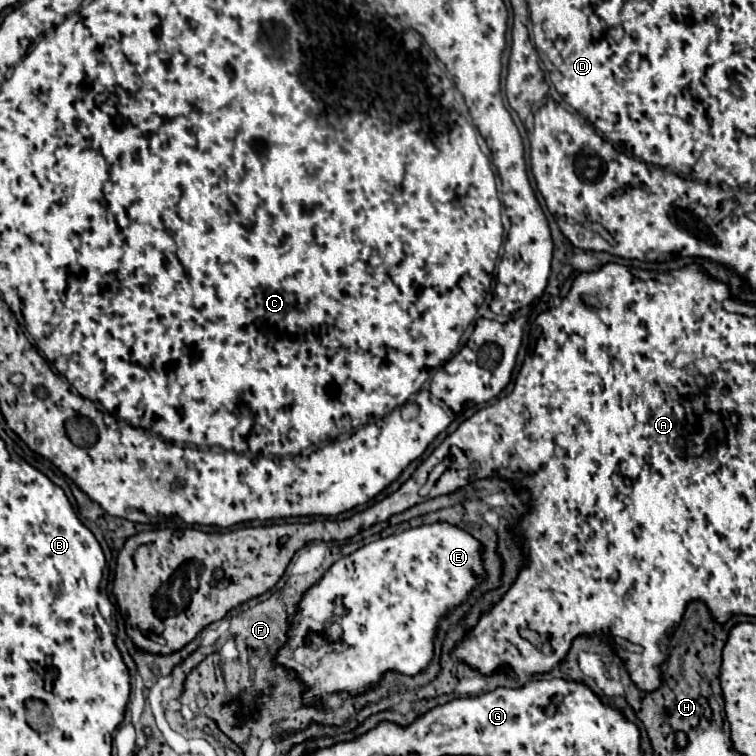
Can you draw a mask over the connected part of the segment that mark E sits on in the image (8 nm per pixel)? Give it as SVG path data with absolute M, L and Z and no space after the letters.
M438 521L438 523L420 525L420 527L402 531L402 533L398 533L398 535L390 535L390 537L384 537L384 539L376 539L376 541L372 541L372 543L360 547L358 551L354 551L354 553L350 553L350 555L338 559L338 561L322 575L322 579L320 579L318 583L314 583L314 585L306 591L306 595L302 595L302 599L298 601L298 611L296 611L296 615L302 613L302 615L310 615L310 617L330 617L332 611L334 611L334 607L336 607L336 603L340 603L340 605L342 605L342 613L344 613L344 615L340 617L340 639L348 645L348 651L344 651L342 655L338 655L338 659L334 659L332 675L326 675L326 673L322 673L322 671L310 671L310 669L298 665L298 663L288 655L288 649L286 649L286 647L282 647L282 651L278 651L278 655L274 655L274 665L276 665L276 667L284 667L284 669L288 669L288 671L292 671L292 673L296 675L296 679L304 685L302 705L304 705L304 707L314 707L314 709L326 709L328 697L334 695L334 693L346 693L346 695L350 695L350 697L354 697L354 691L366 693L368 689L378 687L380 681L382 681L382 677L384 677L386 673L402 673L402 675L418 675L418 673L422 673L422 671L430 665L430 661L432 661L432 655L434 655L434 637L436 637L436 633L438 633L440 619L446 615L446 611L450 611L450 609L454 609L454 607L466 603L468 595L486 579L484 561L482 561L482 551L484 551L484 545L482 545L476 537L472 537L466 529L456 527L456 525L452 525L452 523L446 523L446 521Z

